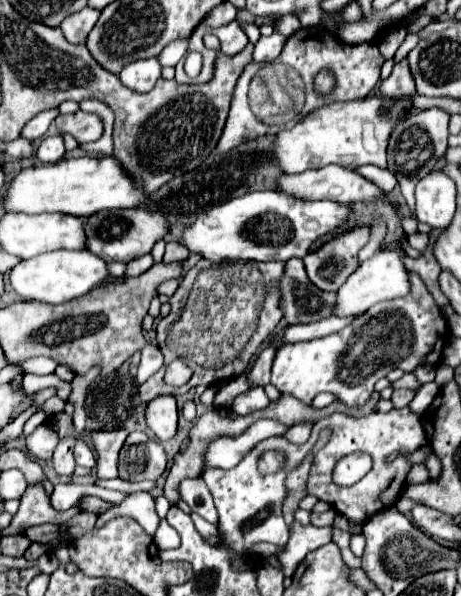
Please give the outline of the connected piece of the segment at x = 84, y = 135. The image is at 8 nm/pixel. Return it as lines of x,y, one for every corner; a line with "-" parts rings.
78,111
70,113
70,115
58,115
56,117
56,127
58,127
60,133
74,135
80,145
98,141
102,137
102,131
104,131
102,119
96,113
78,115

